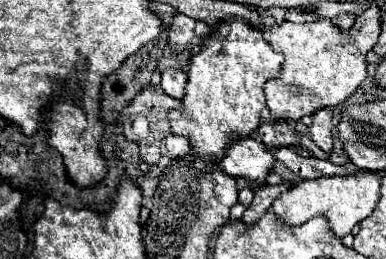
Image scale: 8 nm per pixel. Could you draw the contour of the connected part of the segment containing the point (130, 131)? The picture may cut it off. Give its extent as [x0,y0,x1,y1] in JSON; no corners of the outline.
[121,85,181,165]

